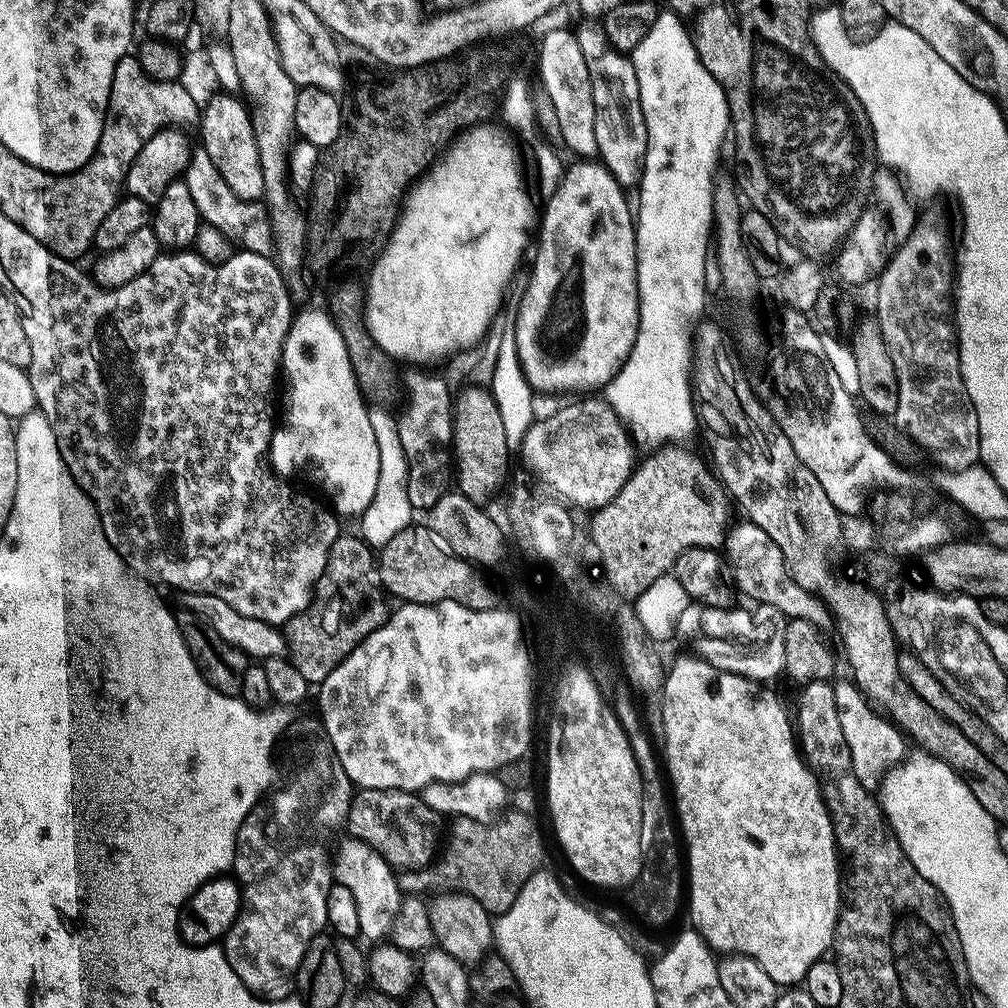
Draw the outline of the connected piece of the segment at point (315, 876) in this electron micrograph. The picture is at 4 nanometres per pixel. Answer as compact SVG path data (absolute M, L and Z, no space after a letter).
M266 817L261 824L252 825L252 823L251 819L243 820L236 835L236 857L232 863L231 871L234 873L236 883L240 885L240 913L237 914L235 922L232 923L231 930L225 934L222 947L226 958L230 962L230 970L234 970L234 974L238 974L238 978L242 978L242 982L248 989L265 1000L286 1000L293 995L296 986L296 971L302 962L302 954L306 954L306 946L310 946L312 939L325 931L328 923L326 918L326 894L334 883L334 877L329 857L327 855L324 857L322 849L315 848L314 845L307 844L304 840L288 840L283 844L280 841L280 824L274 817Z

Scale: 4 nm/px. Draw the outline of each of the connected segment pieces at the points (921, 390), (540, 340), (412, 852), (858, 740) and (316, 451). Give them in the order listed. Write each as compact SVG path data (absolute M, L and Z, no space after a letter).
M928 212L919 217L916 227L910 235L899 245L900 249L891 253L890 259L883 272L875 281L876 286L876 320L875 323L882 330L882 338L890 350L890 362L894 362L894 374L898 374L898 410L894 423L910 436L920 447L925 448L944 470L970 467L980 458L980 439L978 438L978 414L974 414L974 406L966 394L966 386L960 369L960 349L956 347L956 329L954 320L954 240L948 237L948 224L940 216Z
M581 159L578 164L568 164L558 186L547 197L548 205L543 205L542 215L538 220L538 240L540 249L536 252L536 261L532 264L532 273L528 276L528 285L524 293L518 297L518 312L514 323L514 347L521 370L528 380L531 389L540 392L576 392L572 394L588 394L591 388L603 389L620 372L620 367L628 361L630 350L636 341L640 329L640 299L638 298L638 282L636 281L636 221L633 209L628 209L625 189L610 174L610 170L602 162Z
M362 788L352 797L346 827L352 831L349 833L355 839L366 842L393 869L424 870L433 863L437 855L438 845L442 840L440 823L440 813L430 810L430 806L426 806L424 799L415 792Z
M837 679L832 684L834 690L834 706L838 706L838 723L842 725L842 735L846 738L846 746L850 746L850 762L852 773L869 790L880 787L885 773L900 763L906 755L906 737L891 720L885 718L870 703L867 696L856 687L851 679Z
M312 308L293 315L284 340L282 376L288 379L288 409L284 425L273 431L268 446L272 471L284 478L298 474L313 480L333 500L337 517L358 518L374 502L374 490L378 490L378 441L374 439L374 426L370 426L369 405L350 366L350 354L346 354L346 342L342 342L342 334L327 311Z

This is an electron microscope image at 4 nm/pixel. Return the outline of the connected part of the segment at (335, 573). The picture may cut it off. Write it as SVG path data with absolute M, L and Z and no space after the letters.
M341 534L330 546L330 554L326 562L326 570L318 578L315 588L312 589L312 600L308 608L302 610L294 618L290 618L287 624L283 625L284 642L286 645L287 659L291 660L302 678L308 680L309 685L319 686L323 684L331 672L353 652L359 644L374 630L384 625L384 621L390 615L389 601L374 575L374 552L359 535L347 536Z

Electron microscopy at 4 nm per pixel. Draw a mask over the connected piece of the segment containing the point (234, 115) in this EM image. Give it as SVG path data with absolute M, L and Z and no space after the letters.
M223 90L217 93L217 96L210 97L205 104L203 101L202 111L198 116L198 129L200 128L200 136L204 139L202 147L238 198L263 201L264 171L258 158L258 142L254 138L249 105L239 95Z

